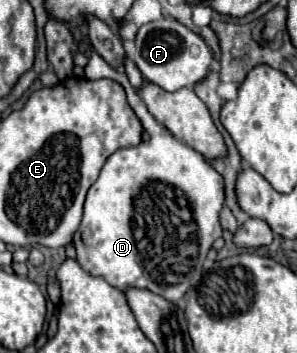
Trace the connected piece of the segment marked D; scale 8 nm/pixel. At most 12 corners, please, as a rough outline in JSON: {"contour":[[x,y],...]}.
{"contour":[[157,125],[115,151],[77,263],[171,303],[223,227],[225,183]]}

